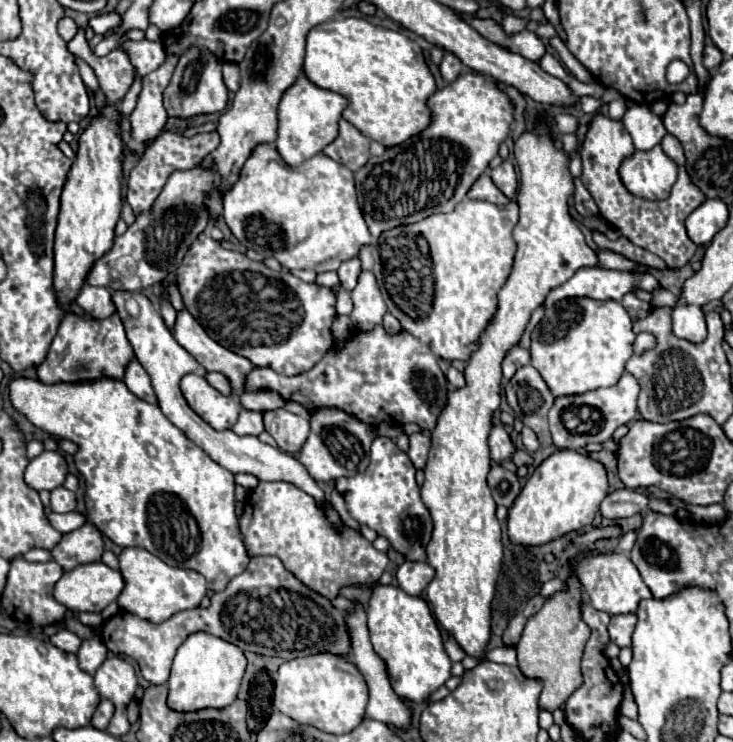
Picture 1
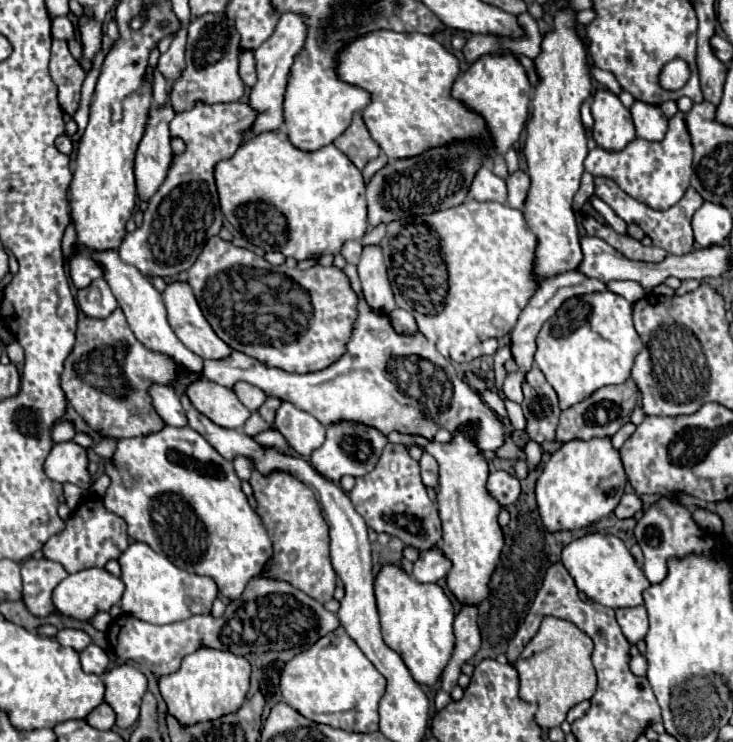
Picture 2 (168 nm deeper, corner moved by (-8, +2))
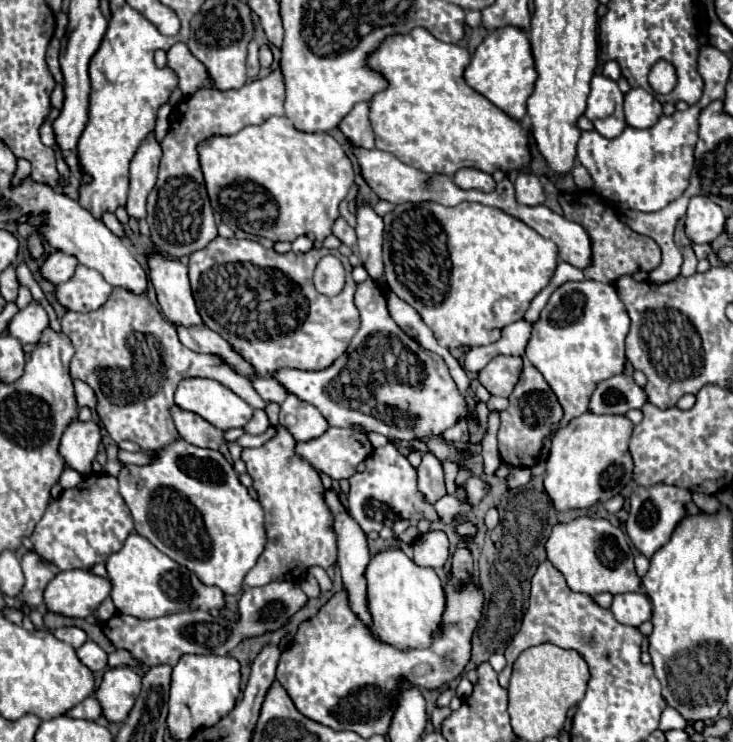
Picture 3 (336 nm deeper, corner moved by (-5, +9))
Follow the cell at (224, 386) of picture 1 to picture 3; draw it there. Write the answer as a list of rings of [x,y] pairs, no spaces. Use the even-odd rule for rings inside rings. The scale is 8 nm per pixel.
[[[255,378],[255,380],[251,380],[251,384],[253,384],[255,392],[265,402],[279,402],[281,404],[287,396],[287,390],[279,382],[275,382],[273,378]]]

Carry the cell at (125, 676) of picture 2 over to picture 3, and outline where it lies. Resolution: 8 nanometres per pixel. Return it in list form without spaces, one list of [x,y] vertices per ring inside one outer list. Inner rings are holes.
[[[129,666],[109,668],[97,688],[97,700],[109,722],[123,722],[141,692],[141,676]]]

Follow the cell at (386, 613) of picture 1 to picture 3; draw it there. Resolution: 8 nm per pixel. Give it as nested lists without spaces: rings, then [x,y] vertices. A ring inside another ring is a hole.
[[[395,548],[395,550],[385,550],[373,556],[365,570],[365,578],[367,578],[367,600],[369,600],[369,610],[373,616],[373,628],[379,634],[379,638],[399,650],[429,648],[431,636],[439,630],[439,620],[443,618],[445,604],[447,604],[447,592],[437,572],[433,568],[417,566],[411,558],[403,554],[403,550]]]

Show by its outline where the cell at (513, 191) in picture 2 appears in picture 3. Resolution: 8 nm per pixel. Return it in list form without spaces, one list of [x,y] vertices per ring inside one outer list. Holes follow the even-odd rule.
[[[519,172],[515,178],[515,198],[519,204],[527,204],[527,206],[543,204],[545,202],[543,184],[535,174]]]

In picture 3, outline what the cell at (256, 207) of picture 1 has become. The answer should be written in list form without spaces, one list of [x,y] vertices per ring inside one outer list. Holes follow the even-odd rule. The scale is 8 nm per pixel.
[[[271,116],[263,124],[247,126],[233,136],[209,138],[199,144],[197,152],[211,206],[221,214],[223,222],[273,242],[293,242],[297,236],[323,242],[331,234],[333,222],[341,216],[339,204],[347,198],[347,192],[355,182],[353,164],[333,136],[325,132],[299,132],[285,116]]]

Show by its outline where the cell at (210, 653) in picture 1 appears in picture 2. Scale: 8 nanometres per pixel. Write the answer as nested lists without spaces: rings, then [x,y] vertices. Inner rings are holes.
[[[198,649],[182,659],[182,667],[158,679],[160,693],[168,705],[168,713],[182,725],[196,725],[202,721],[214,721],[222,715],[238,711],[242,707],[250,683],[250,663],[244,657],[230,655],[230,651]]]

